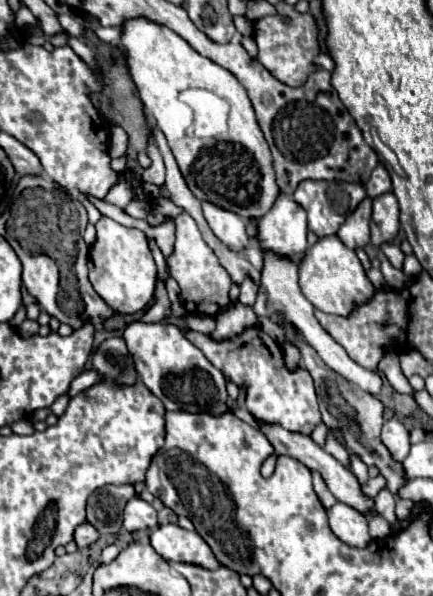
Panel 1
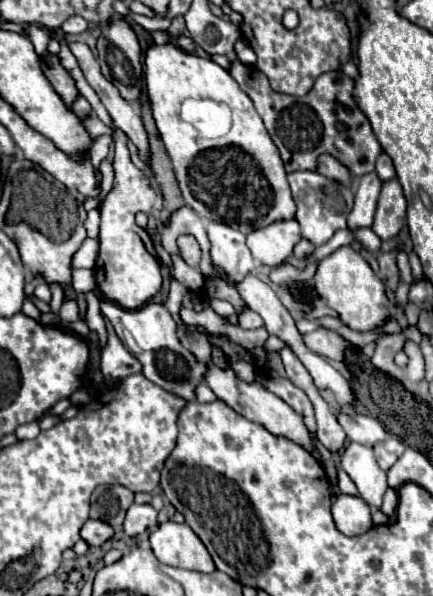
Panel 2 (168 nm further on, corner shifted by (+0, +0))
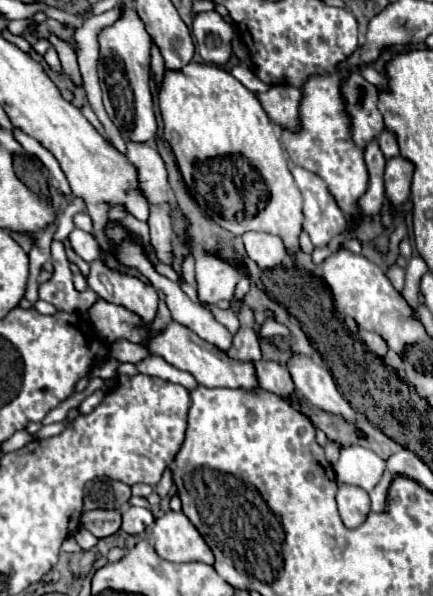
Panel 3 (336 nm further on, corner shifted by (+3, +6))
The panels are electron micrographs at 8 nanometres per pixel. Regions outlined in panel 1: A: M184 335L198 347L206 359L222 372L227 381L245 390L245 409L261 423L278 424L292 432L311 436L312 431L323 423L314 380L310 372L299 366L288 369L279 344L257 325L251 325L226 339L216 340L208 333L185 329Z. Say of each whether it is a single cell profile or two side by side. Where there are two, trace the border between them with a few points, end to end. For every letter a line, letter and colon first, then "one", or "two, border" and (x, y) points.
A: one

